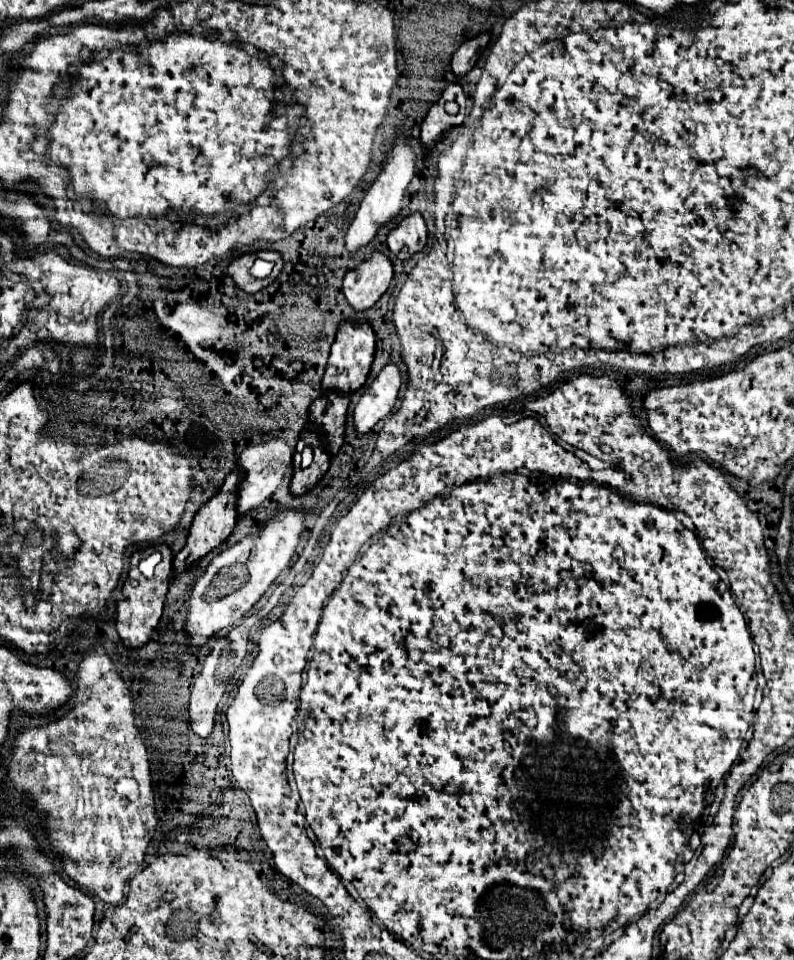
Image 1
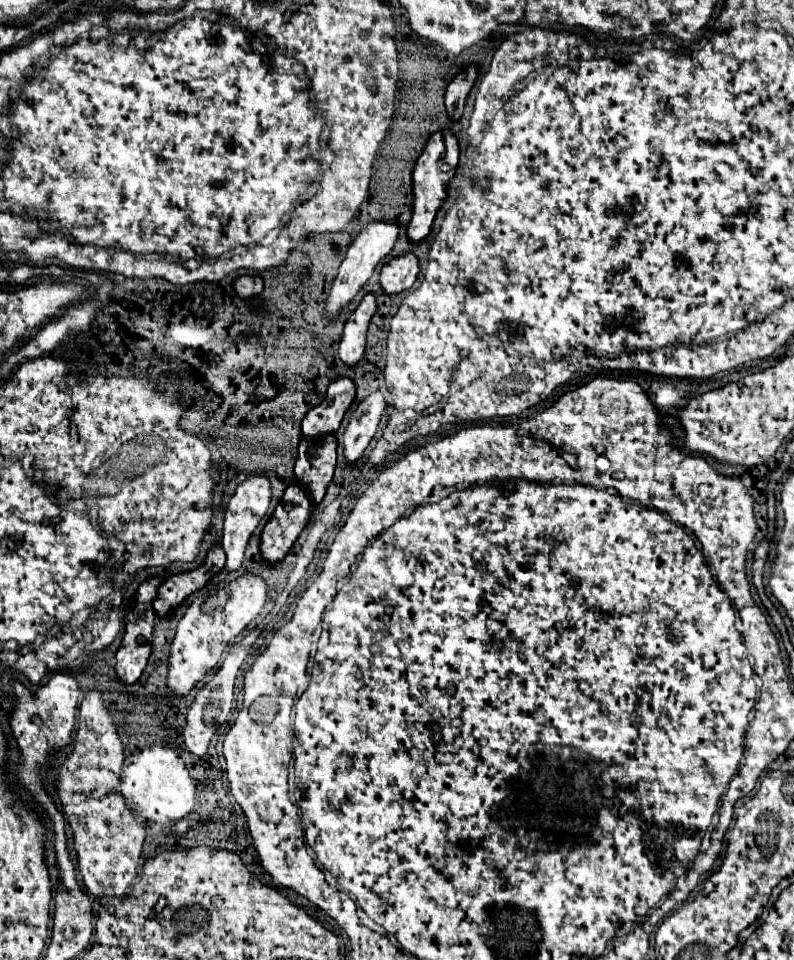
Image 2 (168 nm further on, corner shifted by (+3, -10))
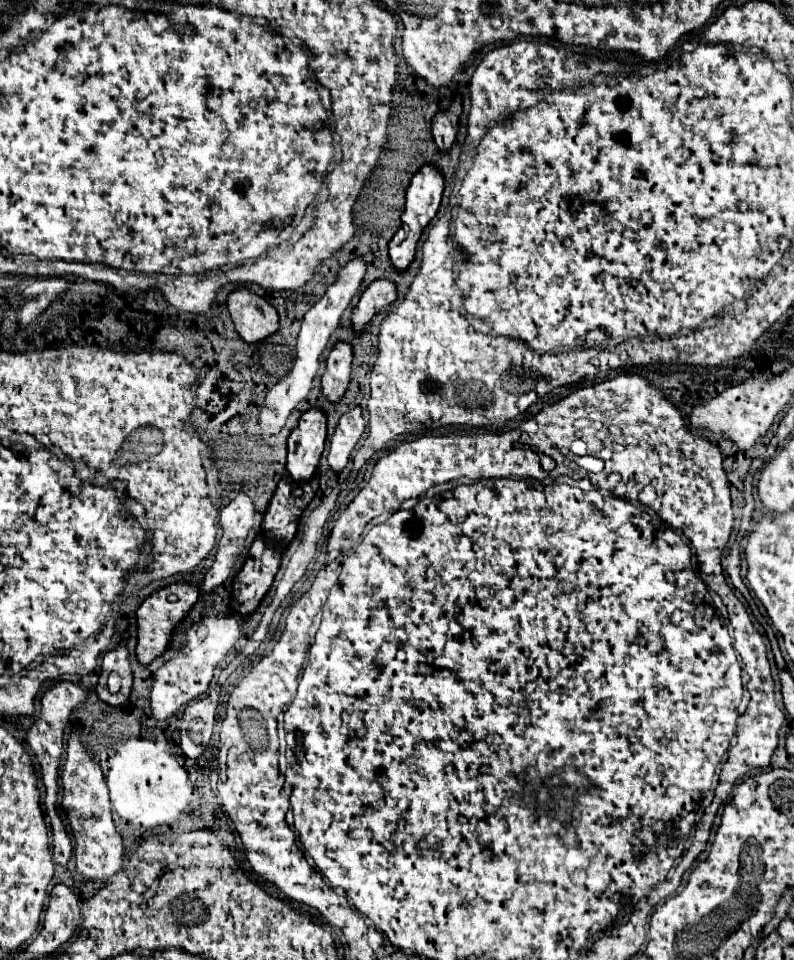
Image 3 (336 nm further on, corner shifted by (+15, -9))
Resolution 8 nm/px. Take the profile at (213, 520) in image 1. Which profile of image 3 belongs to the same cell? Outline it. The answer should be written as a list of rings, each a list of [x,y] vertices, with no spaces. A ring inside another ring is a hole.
[[[172,583],[172,585],[156,589],[150,597],[144,599],[144,603],[136,611],[136,615],[138,615],[136,657],[140,663],[148,665],[154,657],[158,657],[168,647],[174,625],[184,619],[184,615],[192,609],[192,605],[196,601],[198,601],[198,585],[194,585],[194,583]]]

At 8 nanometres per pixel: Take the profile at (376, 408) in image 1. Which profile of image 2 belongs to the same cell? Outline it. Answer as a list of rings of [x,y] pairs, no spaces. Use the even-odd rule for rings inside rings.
[[[380,392],[370,394],[366,400],[362,400],[356,406],[344,432],[344,458],[348,462],[356,462],[364,454],[372,436],[378,430],[384,410],[386,410],[386,400]]]

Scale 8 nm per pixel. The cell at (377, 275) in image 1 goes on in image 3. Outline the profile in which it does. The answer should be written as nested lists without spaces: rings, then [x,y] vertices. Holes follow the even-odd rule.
[[[338,341],[328,355],[328,365],[322,375],[322,393],[330,401],[340,401],[350,383],[352,355],[352,345],[348,341]]]

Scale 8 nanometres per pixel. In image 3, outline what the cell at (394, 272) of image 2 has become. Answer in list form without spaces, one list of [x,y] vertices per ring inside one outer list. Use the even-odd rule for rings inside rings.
[[[386,277],[372,281],[366,287],[366,291],[362,293],[362,297],[354,309],[354,315],[352,315],[354,329],[362,331],[364,325],[372,319],[372,315],[376,311],[388,307],[392,301],[396,301],[396,285]]]

